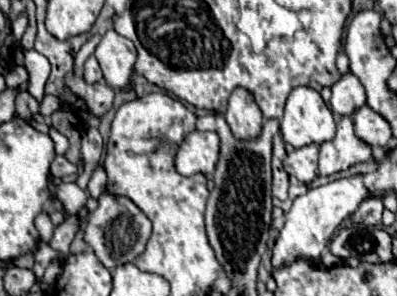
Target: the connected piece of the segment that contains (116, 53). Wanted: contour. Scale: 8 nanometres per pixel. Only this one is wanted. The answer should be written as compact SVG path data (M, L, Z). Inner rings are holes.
M109 29L95 49L95 57L103 69L103 79L113 91L131 91L137 49L135 45Z

